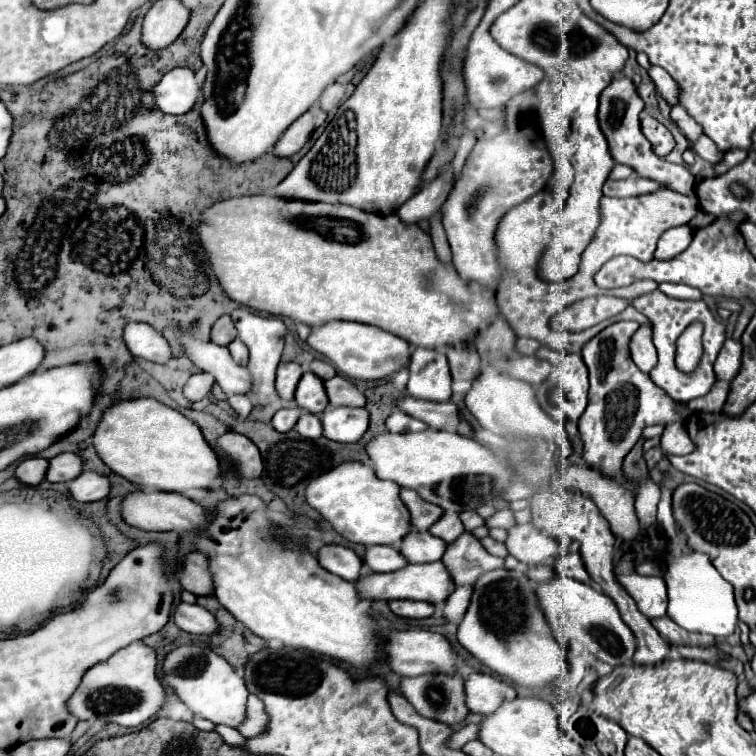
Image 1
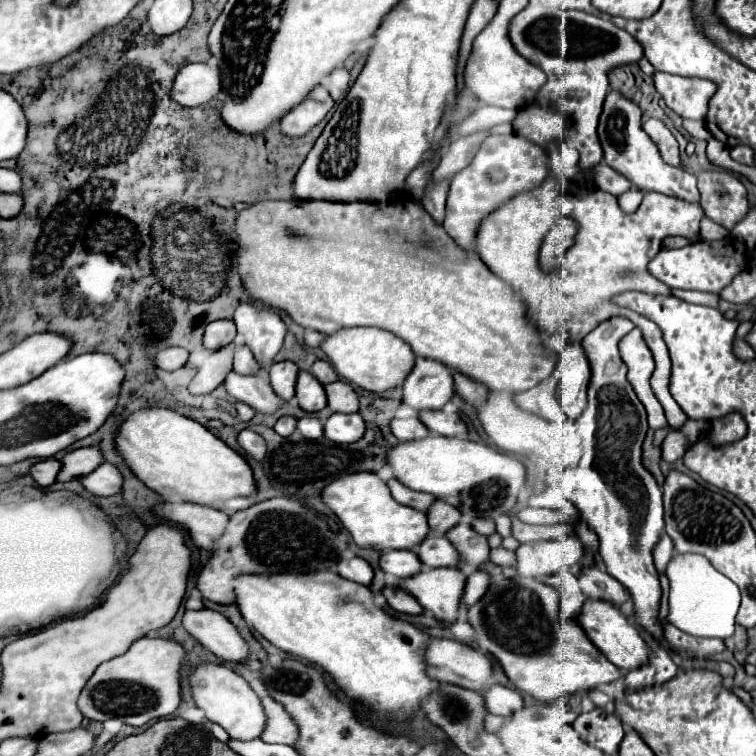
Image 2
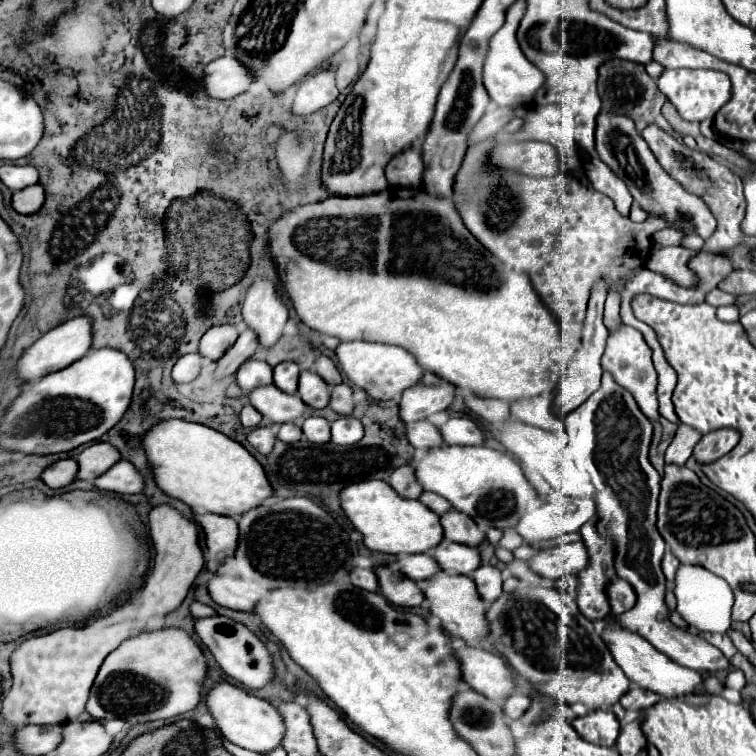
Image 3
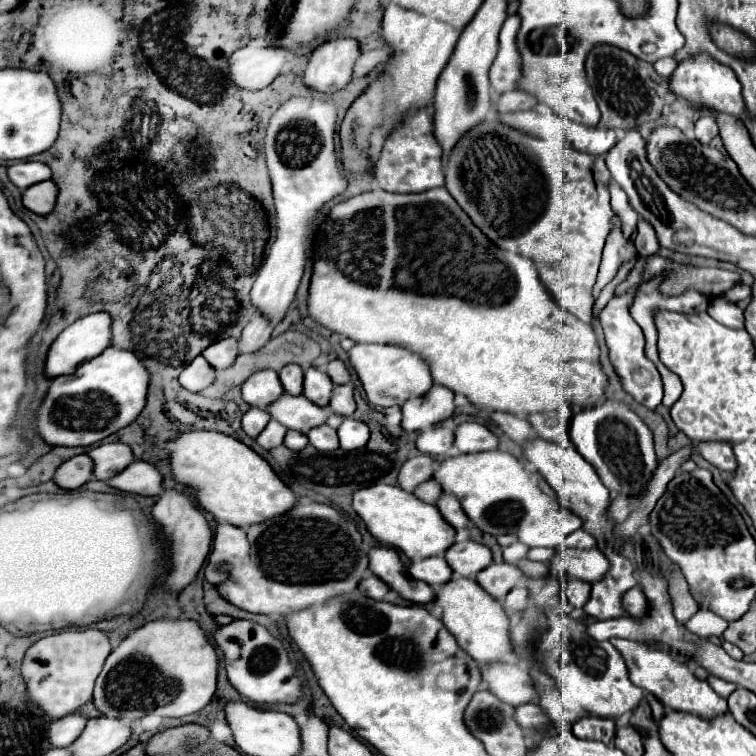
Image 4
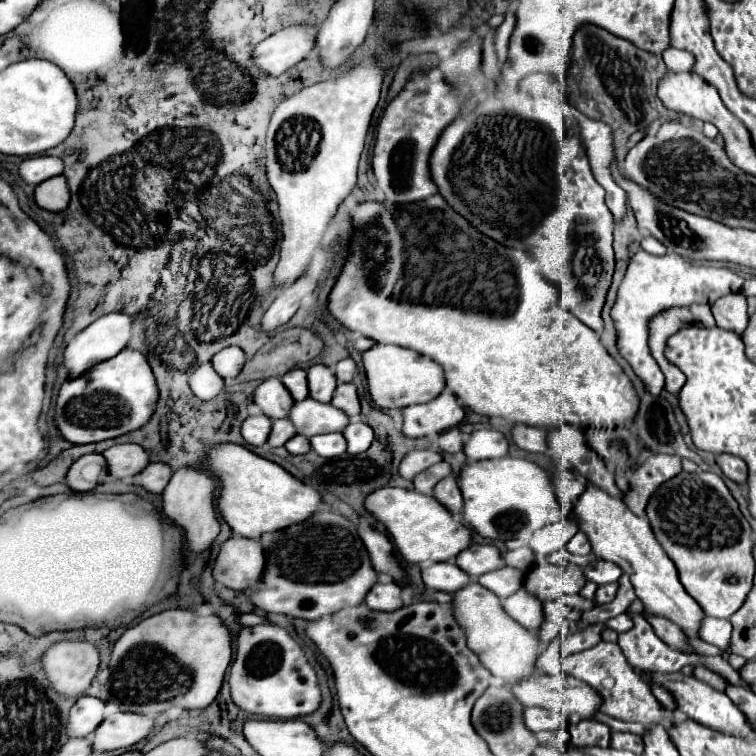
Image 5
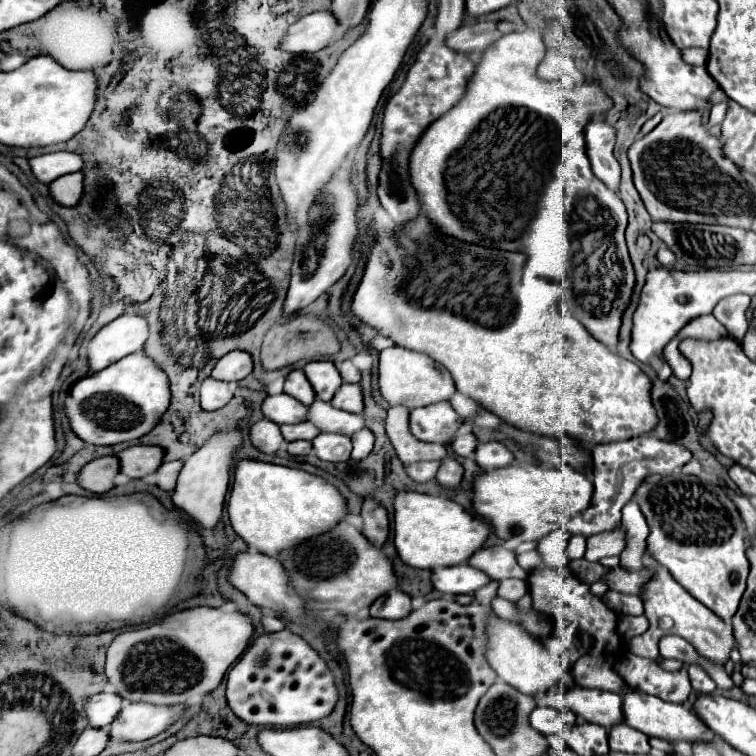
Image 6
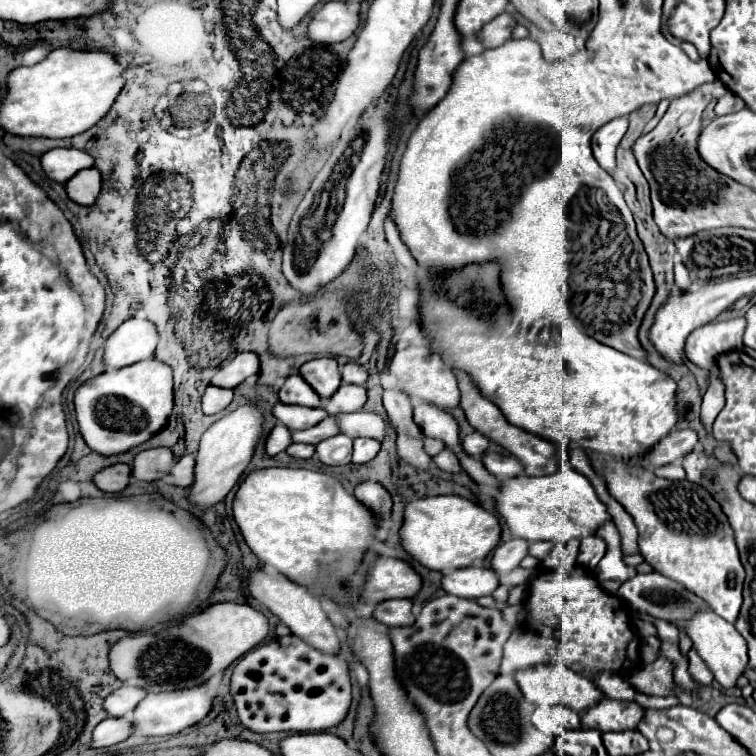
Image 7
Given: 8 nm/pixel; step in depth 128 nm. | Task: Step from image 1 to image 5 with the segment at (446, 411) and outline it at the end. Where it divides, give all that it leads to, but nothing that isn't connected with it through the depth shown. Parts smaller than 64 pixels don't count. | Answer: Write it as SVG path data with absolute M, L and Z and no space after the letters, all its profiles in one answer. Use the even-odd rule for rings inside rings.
M482 428L470 432L468 440L464 442L464 450L468 460L488 460L488 458L502 458L508 454L508 442L502 432L492 428Z

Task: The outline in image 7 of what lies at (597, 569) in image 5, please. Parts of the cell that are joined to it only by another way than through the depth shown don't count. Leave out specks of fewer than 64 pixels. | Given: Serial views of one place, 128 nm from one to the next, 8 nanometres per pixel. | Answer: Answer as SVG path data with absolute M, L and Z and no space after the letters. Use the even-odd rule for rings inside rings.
M650 572L650 574L636 574L632 576L632 580L626 580L624 584L620 584L618 594L634 608L634 610L642 610L654 618L662 618L662 620L682 620L682 618L690 618L700 606L704 606L704 600L700 600L696 594L692 594L690 590L686 590L682 584L662 576L660 572Z

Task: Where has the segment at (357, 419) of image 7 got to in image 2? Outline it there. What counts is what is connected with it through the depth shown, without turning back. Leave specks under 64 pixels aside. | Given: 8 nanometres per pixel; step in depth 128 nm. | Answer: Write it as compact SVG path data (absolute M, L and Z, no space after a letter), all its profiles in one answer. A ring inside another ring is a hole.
M230 370L224 378L224 388L232 398L246 402L248 406L264 414L272 414L282 406L282 400L274 394L266 372L258 376L242 376Z

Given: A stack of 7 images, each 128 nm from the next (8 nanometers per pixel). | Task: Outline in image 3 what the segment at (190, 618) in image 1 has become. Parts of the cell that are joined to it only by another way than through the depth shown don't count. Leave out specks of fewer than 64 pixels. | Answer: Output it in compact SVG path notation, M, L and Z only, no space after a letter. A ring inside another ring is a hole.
M210 616L210 618L196 618L194 620L194 630L200 636L202 644L212 652L212 656L216 658L218 666L236 682L240 682L246 688L262 688L266 686L272 676L274 676L274 668L272 668L272 658L266 650L266 646L256 638L256 634L246 628L244 624L238 624L226 616Z

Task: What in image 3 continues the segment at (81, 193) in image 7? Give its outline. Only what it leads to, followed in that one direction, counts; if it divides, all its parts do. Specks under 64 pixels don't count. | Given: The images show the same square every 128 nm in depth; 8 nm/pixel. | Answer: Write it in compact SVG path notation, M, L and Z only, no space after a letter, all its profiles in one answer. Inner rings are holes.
M34 184L30 188L18 190L12 194L12 208L18 214L34 214L44 204L44 188L40 184Z

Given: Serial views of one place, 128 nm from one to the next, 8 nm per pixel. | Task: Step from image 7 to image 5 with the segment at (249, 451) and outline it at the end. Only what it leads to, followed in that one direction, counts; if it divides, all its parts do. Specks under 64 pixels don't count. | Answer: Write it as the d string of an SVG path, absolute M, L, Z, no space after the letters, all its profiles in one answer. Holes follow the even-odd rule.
M180 468L178 472L174 472L174 476L170 478L168 486L162 492L162 512L174 524L184 528L188 550L194 554L208 550L220 532L220 524L214 514L214 490L216 490L216 480L206 470Z

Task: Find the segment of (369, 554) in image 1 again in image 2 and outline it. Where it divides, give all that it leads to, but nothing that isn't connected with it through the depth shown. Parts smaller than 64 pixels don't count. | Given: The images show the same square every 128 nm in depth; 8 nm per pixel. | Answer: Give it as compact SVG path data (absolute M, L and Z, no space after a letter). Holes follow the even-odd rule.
M392 550L392 552L376 551L380 553L380 560L378 560L380 568L382 568L388 576L392 576L392 578L400 578L400 580L402 580L402 578L406 578L406 576L414 576L416 572L422 570L422 564L420 564L418 556L416 556L412 550Z

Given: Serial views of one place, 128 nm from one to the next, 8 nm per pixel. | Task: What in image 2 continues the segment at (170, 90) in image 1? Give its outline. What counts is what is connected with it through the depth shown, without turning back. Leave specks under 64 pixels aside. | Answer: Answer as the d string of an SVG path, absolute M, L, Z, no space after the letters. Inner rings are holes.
M186 64L174 78L172 100L184 108L200 106L220 94L220 72L208 64Z

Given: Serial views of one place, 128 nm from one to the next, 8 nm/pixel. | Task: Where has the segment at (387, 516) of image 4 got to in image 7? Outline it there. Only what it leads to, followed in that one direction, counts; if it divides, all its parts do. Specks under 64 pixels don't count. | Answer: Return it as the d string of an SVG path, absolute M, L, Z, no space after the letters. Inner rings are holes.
M430 496L406 504L400 540L402 548L422 566L446 572L472 566L476 560L484 560L500 542L500 524L494 514L466 498Z

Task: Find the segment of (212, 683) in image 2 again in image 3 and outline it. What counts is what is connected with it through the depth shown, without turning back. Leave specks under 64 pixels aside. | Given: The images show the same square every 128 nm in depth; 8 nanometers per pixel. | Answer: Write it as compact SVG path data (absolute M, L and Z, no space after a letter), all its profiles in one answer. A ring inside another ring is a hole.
M230 682L214 684L206 694L206 706L208 706L216 726L220 728L222 736L228 738L230 742L234 742L246 750L258 752L258 754L270 752L276 746L280 746L282 736L284 736L282 716L278 714L278 710L270 702L252 696L242 686L236 686Z

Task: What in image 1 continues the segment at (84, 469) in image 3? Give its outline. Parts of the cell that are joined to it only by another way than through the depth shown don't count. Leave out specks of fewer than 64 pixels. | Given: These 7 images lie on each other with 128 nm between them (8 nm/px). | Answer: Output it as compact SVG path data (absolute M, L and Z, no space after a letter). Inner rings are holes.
M68 452L68 454L60 454L60 456L50 460L46 480L48 482L68 482L80 474L82 474L80 456Z

